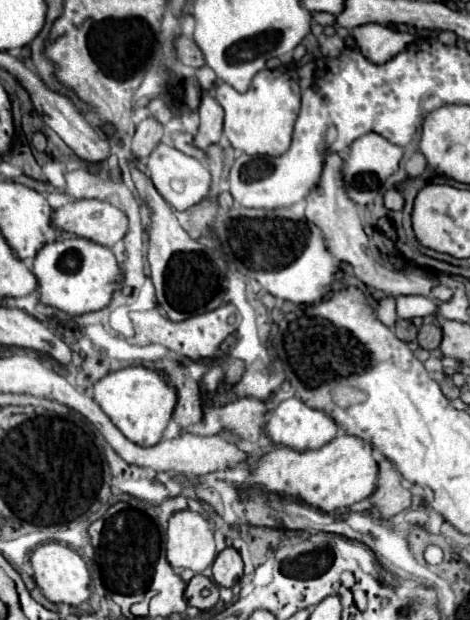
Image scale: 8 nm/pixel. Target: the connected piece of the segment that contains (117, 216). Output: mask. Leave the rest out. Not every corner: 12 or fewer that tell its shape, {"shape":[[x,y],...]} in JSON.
{"shape":[[79,199],[53,213],[53,225],[113,247],[127,215],[101,199]]}

